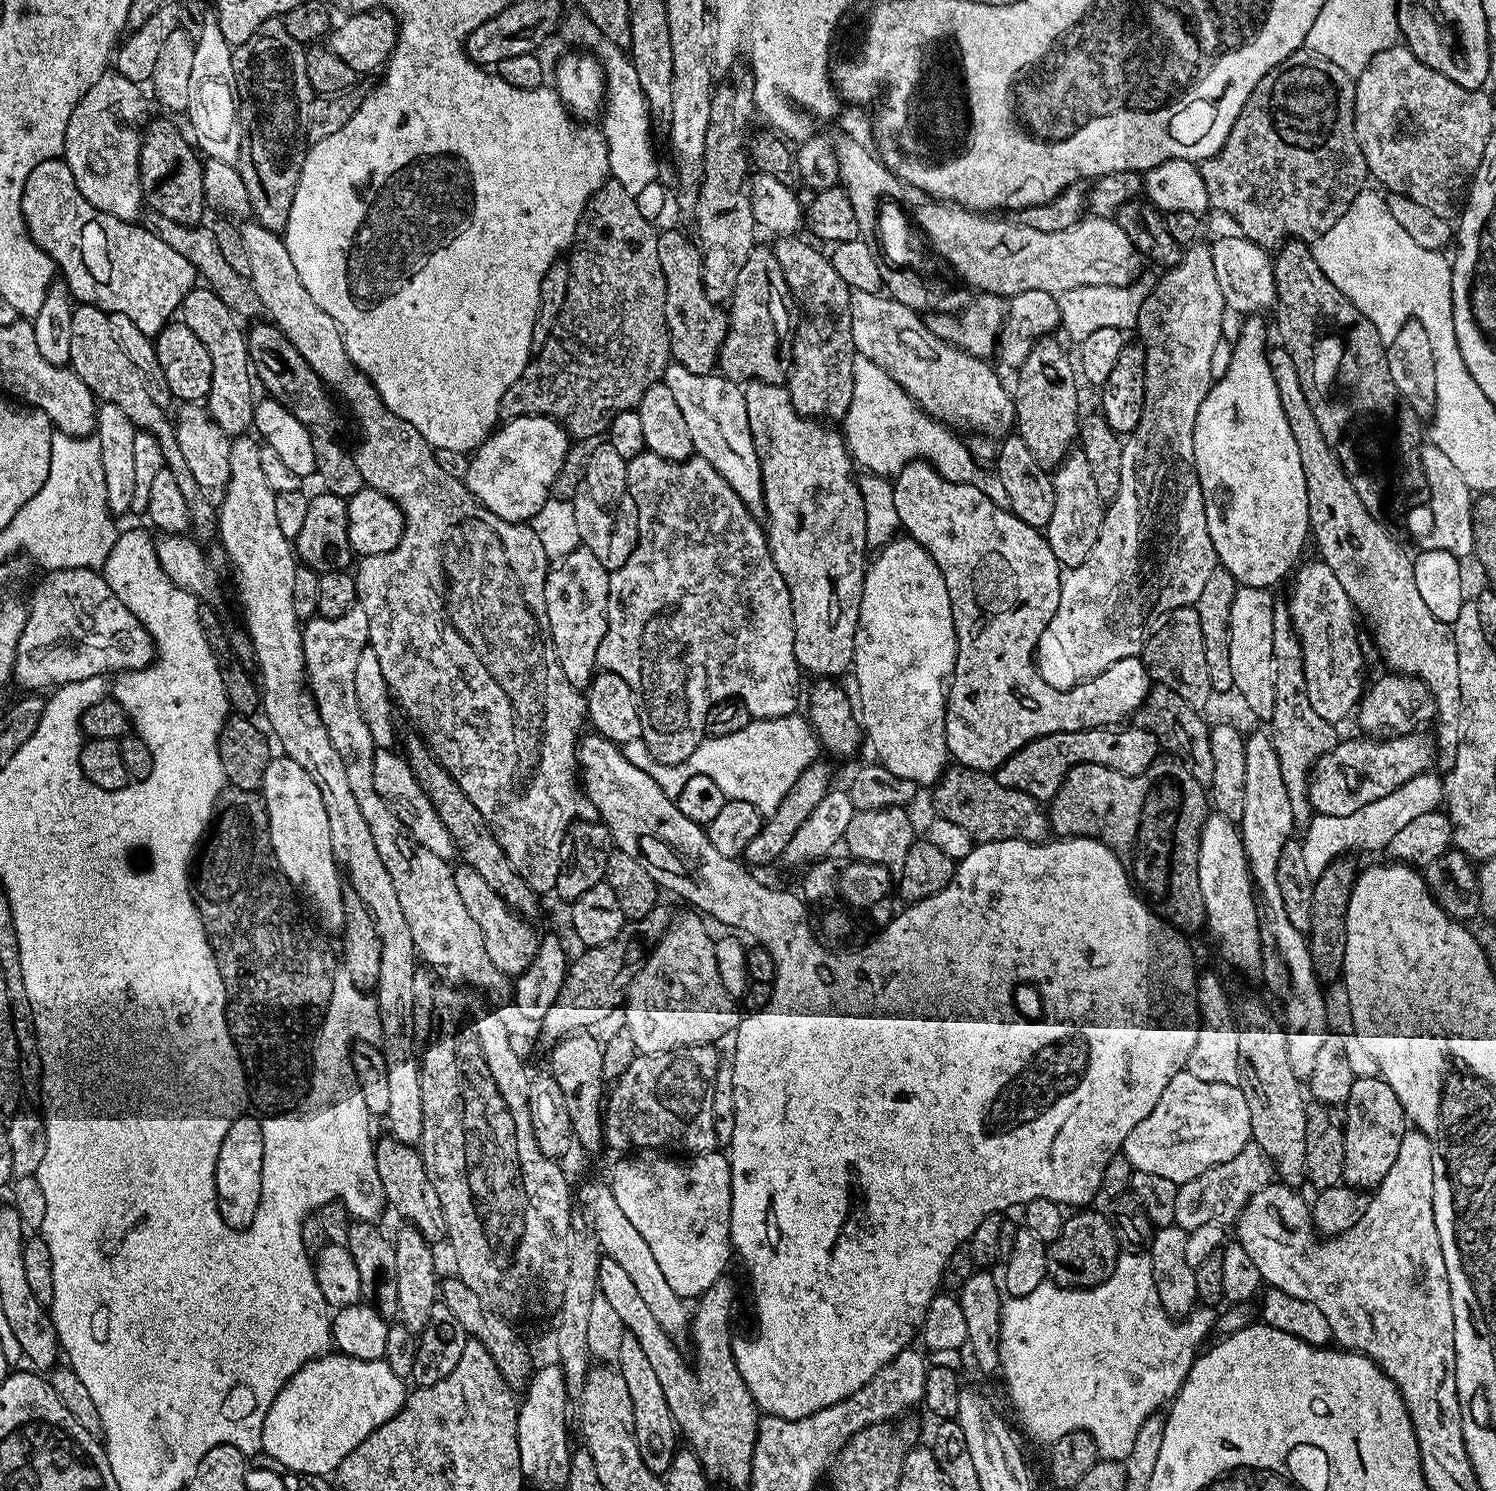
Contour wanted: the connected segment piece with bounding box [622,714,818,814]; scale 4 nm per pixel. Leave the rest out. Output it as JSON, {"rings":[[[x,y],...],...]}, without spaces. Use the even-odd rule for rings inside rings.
{"rings":[[[795,714],[773,720],[753,719],[738,733],[726,734],[725,737],[708,736],[696,747],[694,754],[680,764],[658,763],[642,739],[626,742],[622,745],[622,751],[633,766],[650,774],[650,778],[662,786],[662,794],[666,794],[666,798],[676,801],[682,794],[682,786],[686,786],[691,776],[705,776],[718,782],[725,798],[750,802],[750,806],[762,814],[770,814],[778,810],[802,772],[818,760],[816,733],[811,723],[801,716]]]}

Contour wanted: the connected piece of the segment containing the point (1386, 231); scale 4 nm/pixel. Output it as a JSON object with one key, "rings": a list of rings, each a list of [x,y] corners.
{"rings":[[[1365,190],[1357,194],[1350,210],[1334,222],[1326,234],[1315,241],[1314,251],[1318,266],[1322,266],[1322,274],[1358,306],[1366,318],[1378,330],[1378,334],[1386,342],[1398,338],[1398,332],[1410,319],[1426,319],[1433,326],[1438,326],[1438,341],[1444,370],[1460,370],[1462,350],[1458,350],[1458,338],[1454,334],[1454,310],[1452,309],[1452,265],[1443,251],[1422,250],[1418,242],[1410,239],[1410,234],[1398,226],[1394,214],[1390,214],[1387,199],[1376,192]]]}

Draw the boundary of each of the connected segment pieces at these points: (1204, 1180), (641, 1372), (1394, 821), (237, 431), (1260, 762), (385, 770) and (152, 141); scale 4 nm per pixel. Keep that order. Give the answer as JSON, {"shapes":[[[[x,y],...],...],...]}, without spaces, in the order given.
{"shapes":[[[[1249,1142],[1242,1154],[1230,1158],[1230,1162],[1222,1162],[1206,1170],[1206,1174],[1198,1174],[1198,1178],[1180,1185],[1178,1199],[1174,1202],[1175,1224],[1187,1232],[1192,1232],[1198,1226],[1206,1226],[1206,1222],[1235,1225],[1252,1193],[1273,1183],[1273,1180],[1274,1169],[1270,1158],[1255,1142]]],[[[627,1331],[619,1351],[618,1371],[622,1378],[626,1378],[626,1390],[630,1390],[630,1402],[634,1406],[634,1438],[638,1442],[642,1462],[646,1462],[651,1472],[667,1473],[678,1449],[676,1419],[666,1402],[666,1394],[662,1394],[662,1385],[658,1383],[658,1374],[654,1374],[654,1366],[650,1366],[642,1346],[638,1346],[638,1338]]],[[[1426,771],[1421,776],[1410,778],[1386,798],[1378,798],[1378,802],[1370,802],[1349,816],[1322,816],[1313,815],[1307,823],[1308,833],[1302,836],[1303,860],[1306,862],[1307,873],[1312,881],[1316,881],[1322,870],[1331,860],[1339,860],[1351,848],[1365,848],[1372,852],[1375,848],[1387,849],[1390,838],[1398,834],[1412,819],[1419,818],[1421,814],[1430,814],[1437,811],[1446,800],[1446,784],[1443,779],[1433,775],[1433,771]]],[[[197,286],[188,291],[180,303],[178,316],[182,323],[194,330],[194,334],[198,334],[202,346],[210,350],[212,378],[210,394],[206,398],[208,415],[229,437],[247,433],[253,427],[257,401],[252,398],[254,373],[248,358],[248,338],[245,329],[240,329],[241,321],[236,313],[228,309],[226,302],[222,302],[222,298],[218,298],[218,294],[207,286]]],[[[1267,731],[1256,732],[1245,739],[1244,745],[1246,746],[1246,798],[1238,827],[1246,850],[1248,868],[1252,871],[1259,899],[1266,912],[1266,907],[1268,907],[1268,912],[1272,915],[1272,936],[1276,939],[1273,940],[1274,947],[1280,951],[1280,957],[1283,958],[1288,971],[1289,981],[1286,989],[1288,1001],[1284,1004],[1282,1020],[1288,1031],[1290,1070],[1294,1070],[1297,1078],[1304,1082],[1314,1070],[1314,1062],[1318,1054],[1326,1047],[1326,1040],[1323,1036],[1326,1032],[1326,1025],[1325,989],[1321,981],[1316,979],[1312,969],[1305,933],[1296,930],[1290,922],[1283,908],[1282,893],[1278,888],[1278,858],[1286,842],[1293,839],[1292,829],[1297,827],[1297,823],[1291,814],[1290,801],[1286,794],[1286,786],[1283,785],[1279,756],[1275,752],[1275,742],[1272,736]]],[[[387,748],[376,749],[374,754],[374,790],[378,790],[378,794],[386,803],[392,805],[392,809],[398,814],[407,835],[411,836],[423,851],[438,854],[438,858],[447,861],[451,861],[457,855],[454,842],[450,838],[450,830],[446,830],[446,826],[442,824],[442,818],[438,818],[438,810],[434,810],[428,795],[424,793],[422,786],[418,786],[418,778],[414,778],[407,760],[399,751]]],[[[168,120],[147,121],[140,142],[140,185],[144,191],[144,204],[151,211],[162,214],[162,218],[170,218],[173,222],[199,225],[206,213],[204,203],[204,165],[197,149]]]]}

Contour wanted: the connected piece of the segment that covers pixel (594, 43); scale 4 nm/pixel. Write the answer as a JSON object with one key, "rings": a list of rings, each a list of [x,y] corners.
{"rings":[[[575,14],[576,16],[572,16],[570,17],[571,15],[569,15],[567,17],[567,19],[565,19],[563,21],[563,24],[562,24],[562,28],[563,28],[563,31],[568,31],[568,36],[570,39],[573,40],[574,43],[576,44],[573,44],[573,45],[576,45],[576,46],[583,46],[585,49],[588,49],[588,50],[595,50],[594,52],[594,55],[596,57],[597,60],[599,60],[600,64],[602,65],[602,67],[604,68],[604,83],[606,85],[606,99],[605,99],[605,102],[604,102],[604,107],[602,109],[602,121],[604,120],[604,124],[602,123],[602,131],[604,133],[604,140],[605,142],[608,143],[608,171],[610,173],[610,176],[611,176],[611,179],[613,180],[616,180],[617,182],[619,182],[619,184],[621,184],[623,186],[623,188],[626,190],[626,194],[630,194],[631,196],[637,196],[638,193],[641,192],[641,190],[645,187],[645,186],[650,186],[650,182],[654,179],[657,179],[657,176],[658,176],[658,173],[656,173],[656,156],[654,153],[652,153],[652,144],[650,141],[648,141],[648,124],[650,125],[650,113],[649,113],[649,110],[648,110],[648,103],[646,102],[646,98],[644,97],[644,95],[642,94],[642,86],[638,86],[638,73],[636,73],[636,71],[634,71],[634,66],[632,65],[632,62],[631,62],[631,59],[629,59],[629,57],[626,55],[626,52],[625,52],[625,49],[623,48],[614,48],[614,47],[611,47],[611,46],[603,46],[604,48],[600,48],[598,50],[596,49],[592,49],[592,48],[596,48],[599,46],[599,44],[602,44],[602,37],[600,35],[600,31],[598,30],[598,26],[594,26],[593,24],[591,24],[589,21],[588,21],[588,17],[583,15],[583,14]]]}

